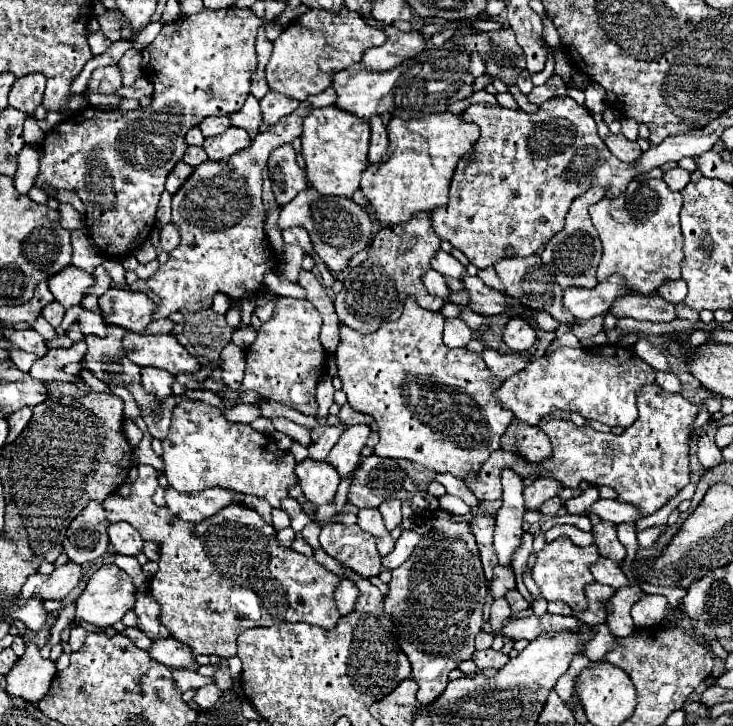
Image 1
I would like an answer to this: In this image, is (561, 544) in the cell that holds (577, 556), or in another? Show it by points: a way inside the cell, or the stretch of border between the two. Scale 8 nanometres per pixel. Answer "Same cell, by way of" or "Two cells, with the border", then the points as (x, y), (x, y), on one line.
Same cell, by way of (569, 551)

